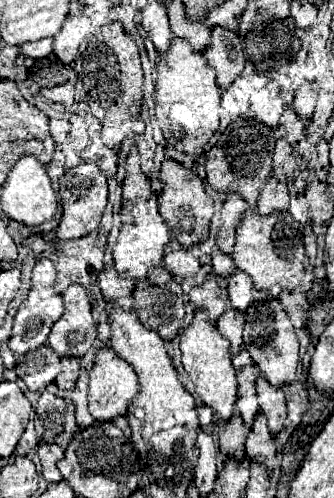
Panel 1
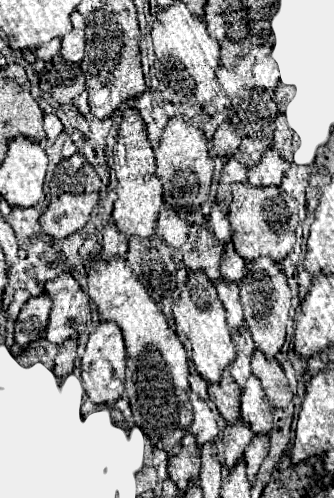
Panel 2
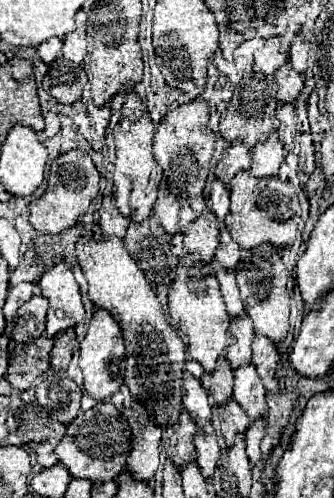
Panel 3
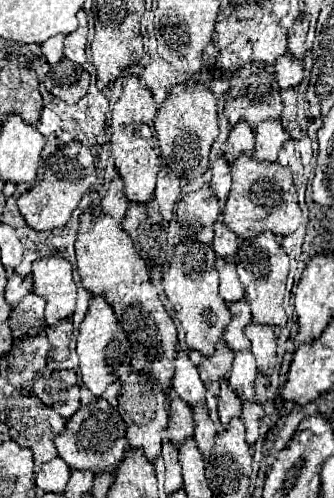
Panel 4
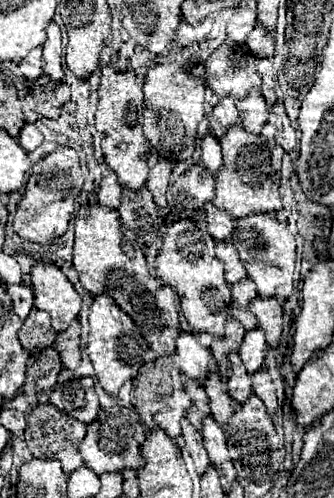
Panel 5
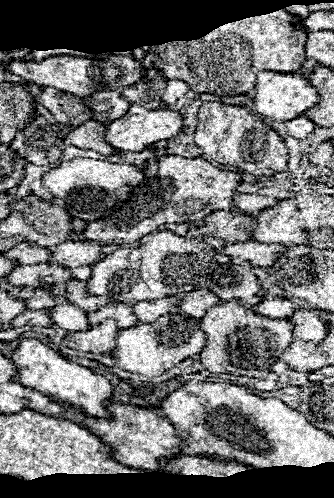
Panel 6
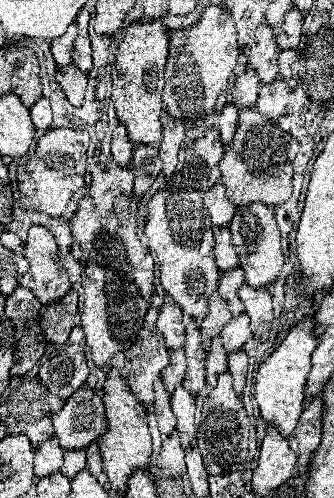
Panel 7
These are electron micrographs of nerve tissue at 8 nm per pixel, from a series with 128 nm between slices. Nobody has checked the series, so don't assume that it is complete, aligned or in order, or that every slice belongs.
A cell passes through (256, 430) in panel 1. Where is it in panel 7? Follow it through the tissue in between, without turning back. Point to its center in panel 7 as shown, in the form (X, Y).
(237, 331)

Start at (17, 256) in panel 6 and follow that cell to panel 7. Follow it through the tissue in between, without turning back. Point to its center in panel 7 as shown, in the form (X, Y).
(174, 375)

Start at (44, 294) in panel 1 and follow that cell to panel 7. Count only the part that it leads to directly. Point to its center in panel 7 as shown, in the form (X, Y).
(22, 308)

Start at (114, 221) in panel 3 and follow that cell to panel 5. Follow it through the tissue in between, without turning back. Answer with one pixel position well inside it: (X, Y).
(109, 195)

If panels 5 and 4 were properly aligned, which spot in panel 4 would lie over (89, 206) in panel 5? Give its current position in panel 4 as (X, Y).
(95, 196)

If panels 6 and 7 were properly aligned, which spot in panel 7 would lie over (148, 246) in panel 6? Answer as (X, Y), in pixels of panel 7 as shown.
(164, 268)

